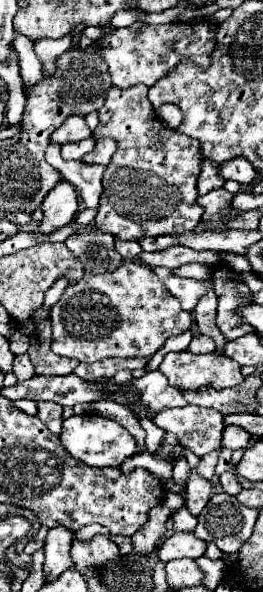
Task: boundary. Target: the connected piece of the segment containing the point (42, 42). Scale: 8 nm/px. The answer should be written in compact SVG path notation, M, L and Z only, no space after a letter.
M70 33L64 35L62 39L38 39L38 43L34 43L36 55L40 57L42 67L44 67L44 71L48 71L48 75L54 73L52 69L54 69L56 57L70 47L72 47L72 35Z

